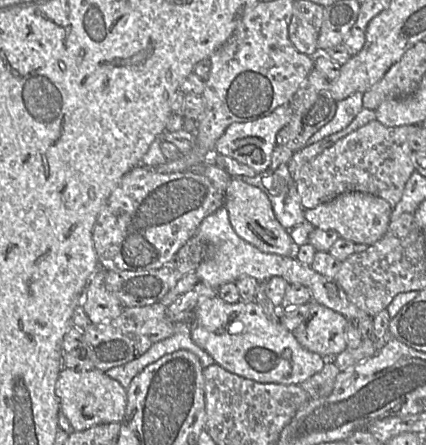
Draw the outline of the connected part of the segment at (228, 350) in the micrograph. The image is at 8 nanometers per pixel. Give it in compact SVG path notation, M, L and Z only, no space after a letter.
M217 295L194 310L190 324L192 341L225 370L265 384L300 385L321 371L326 358L302 347L281 323L270 321L254 301L226 303Z

